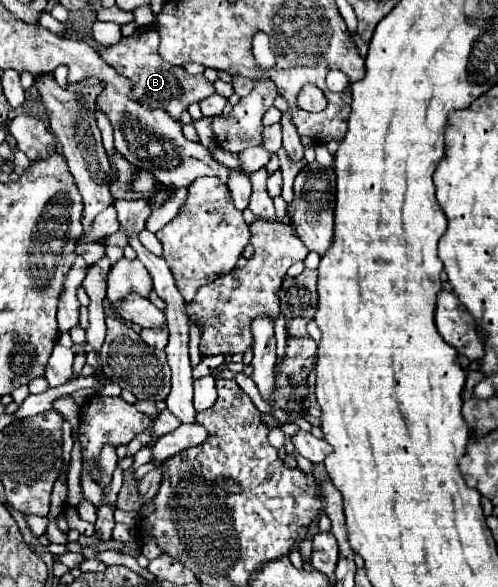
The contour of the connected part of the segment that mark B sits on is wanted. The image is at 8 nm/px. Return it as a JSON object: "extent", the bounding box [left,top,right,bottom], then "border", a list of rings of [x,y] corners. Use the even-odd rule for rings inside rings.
{"extent":[100,29,214,119],"border":[[[140,29],[128,39],[120,39],[112,47],[102,47],[100,57],[114,67],[120,75],[128,77],[134,83],[134,95],[150,105],[168,111],[174,119],[180,119],[182,111],[188,109],[190,103],[202,101],[214,93],[214,85],[204,75],[188,75],[182,67],[166,63],[158,55],[158,31],[156,29]]]}

